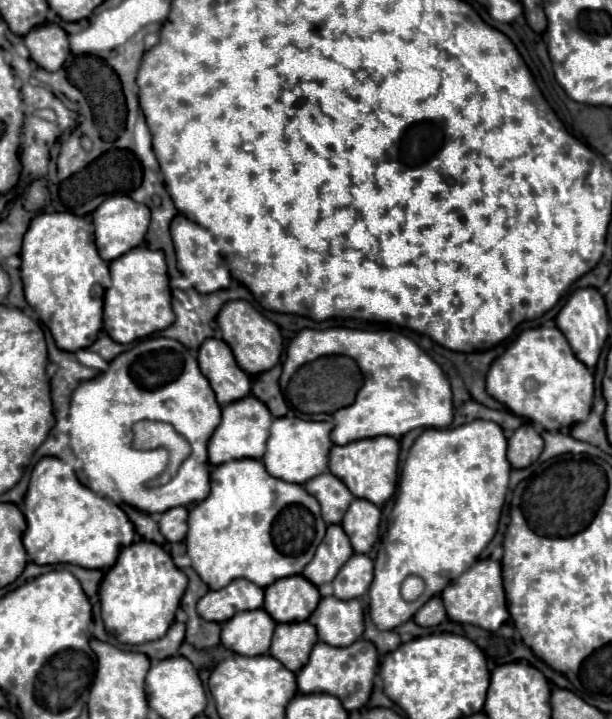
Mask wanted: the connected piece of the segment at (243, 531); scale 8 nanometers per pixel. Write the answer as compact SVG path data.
M244 458L230 460L226 464L214 466L210 474L212 490L206 500L198 502L188 516L188 556L192 558L192 568L210 586L210 590L220 590L236 578L246 578L260 588L270 586L270 582L286 576L300 574L304 566L314 556L318 544L326 534L326 524L322 522L318 500L306 494L304 486L288 484L270 476L260 460Z

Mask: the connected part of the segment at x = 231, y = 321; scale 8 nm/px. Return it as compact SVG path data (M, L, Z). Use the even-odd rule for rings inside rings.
M246 300L226 302L218 314L218 326L222 332L222 340L232 348L238 366L242 366L246 374L256 376L278 364L282 354L280 328L274 322L270 322L266 316L262 316L250 302Z

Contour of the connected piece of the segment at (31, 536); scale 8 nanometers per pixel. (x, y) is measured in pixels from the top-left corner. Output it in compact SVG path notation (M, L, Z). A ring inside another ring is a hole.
M42 458L30 476L24 500L26 532L24 548L32 562L44 564L76 564L90 570L108 570L114 566L120 548L134 540L134 526L128 516L108 500L82 486L74 470L58 458Z

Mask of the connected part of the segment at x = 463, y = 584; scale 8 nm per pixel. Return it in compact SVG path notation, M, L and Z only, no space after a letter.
M476 560L464 574L460 574L450 586L444 588L442 592L442 602L446 606L448 618L460 624L472 624L480 626L484 630L496 632L502 624L508 622L510 614L506 608L506 598L504 598L504 588L502 588L502 572L500 572L500 562L496 560Z

